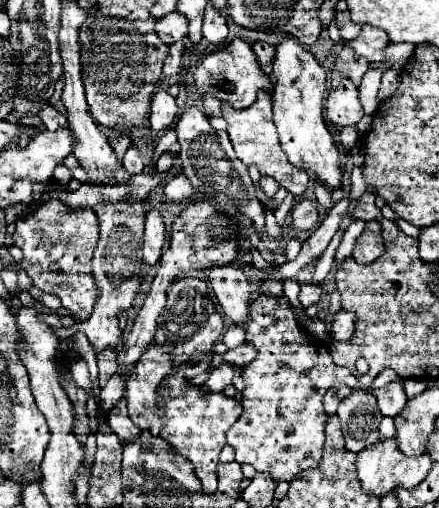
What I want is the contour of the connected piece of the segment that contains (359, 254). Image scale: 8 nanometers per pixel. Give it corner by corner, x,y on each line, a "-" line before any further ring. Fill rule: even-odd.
368,222
364,232
356,240
354,260
358,264
368,264
384,252
384,238
380,236
380,222

